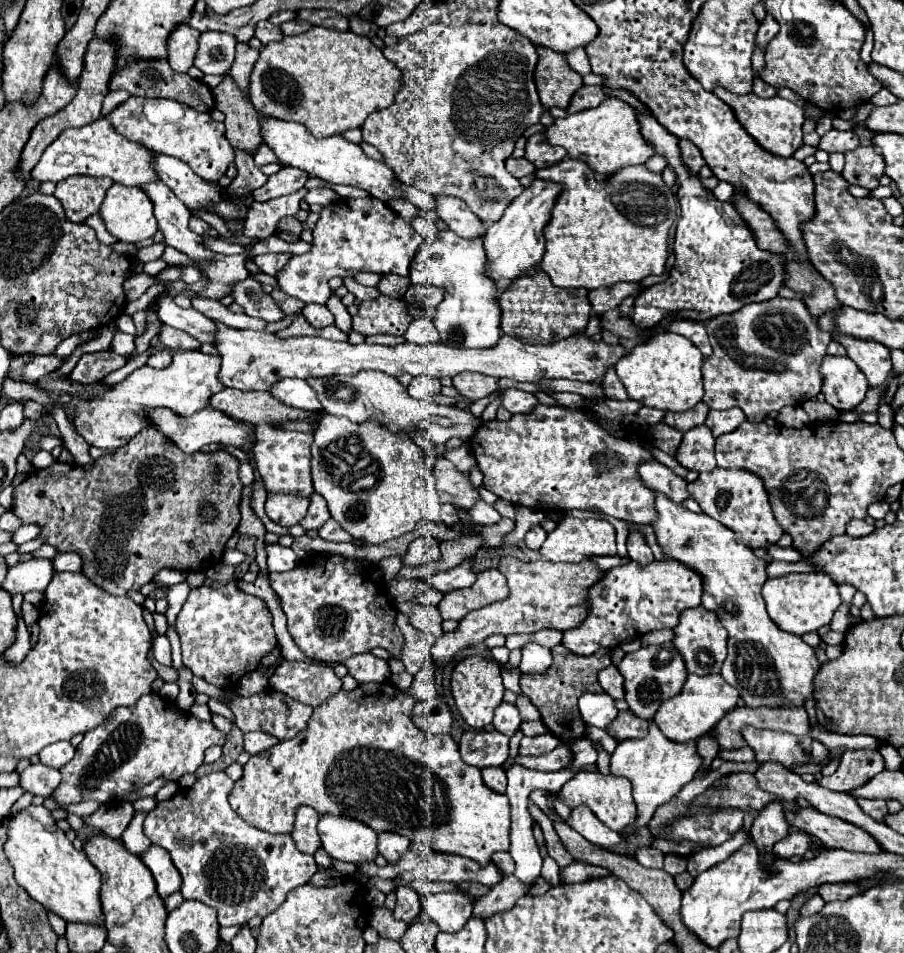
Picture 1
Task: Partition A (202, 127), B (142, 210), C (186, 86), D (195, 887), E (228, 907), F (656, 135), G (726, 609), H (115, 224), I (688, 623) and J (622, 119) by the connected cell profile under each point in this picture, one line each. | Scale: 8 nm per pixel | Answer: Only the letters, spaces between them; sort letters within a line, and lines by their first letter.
A
B H
C
D E
F
G
I
J

